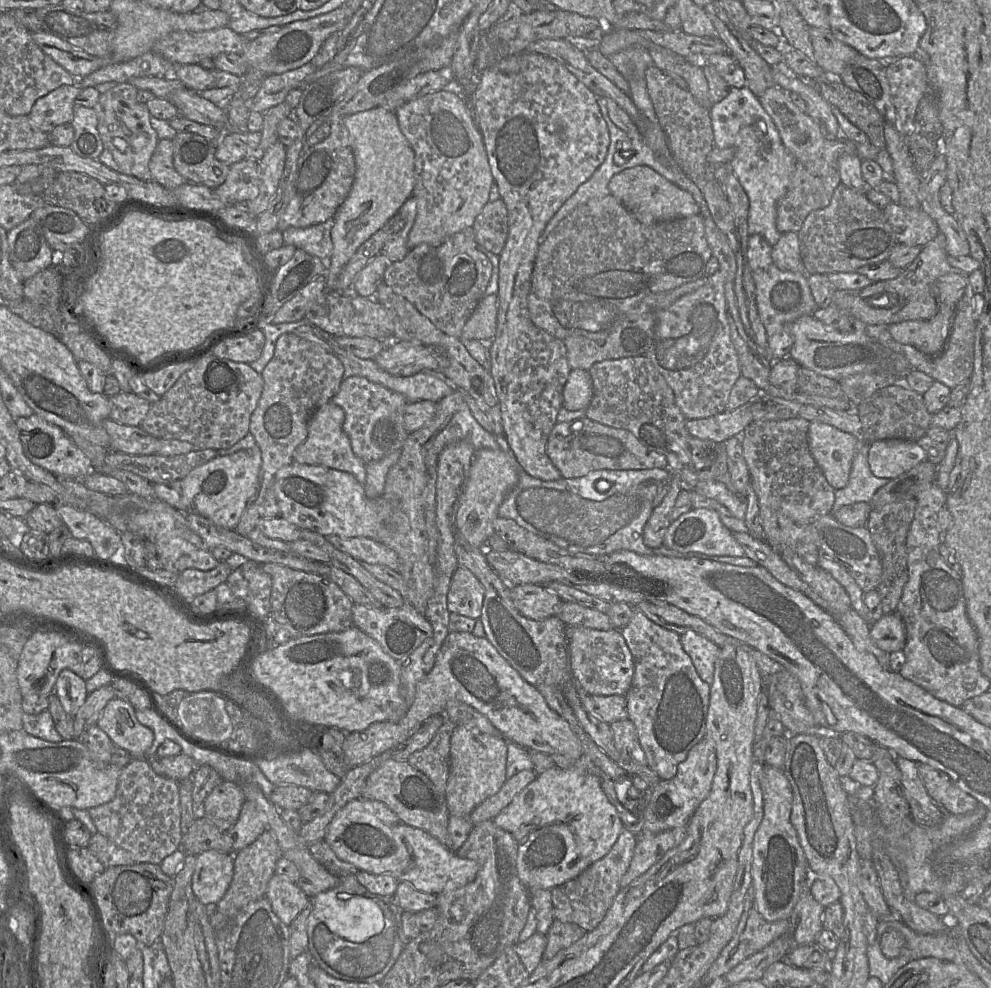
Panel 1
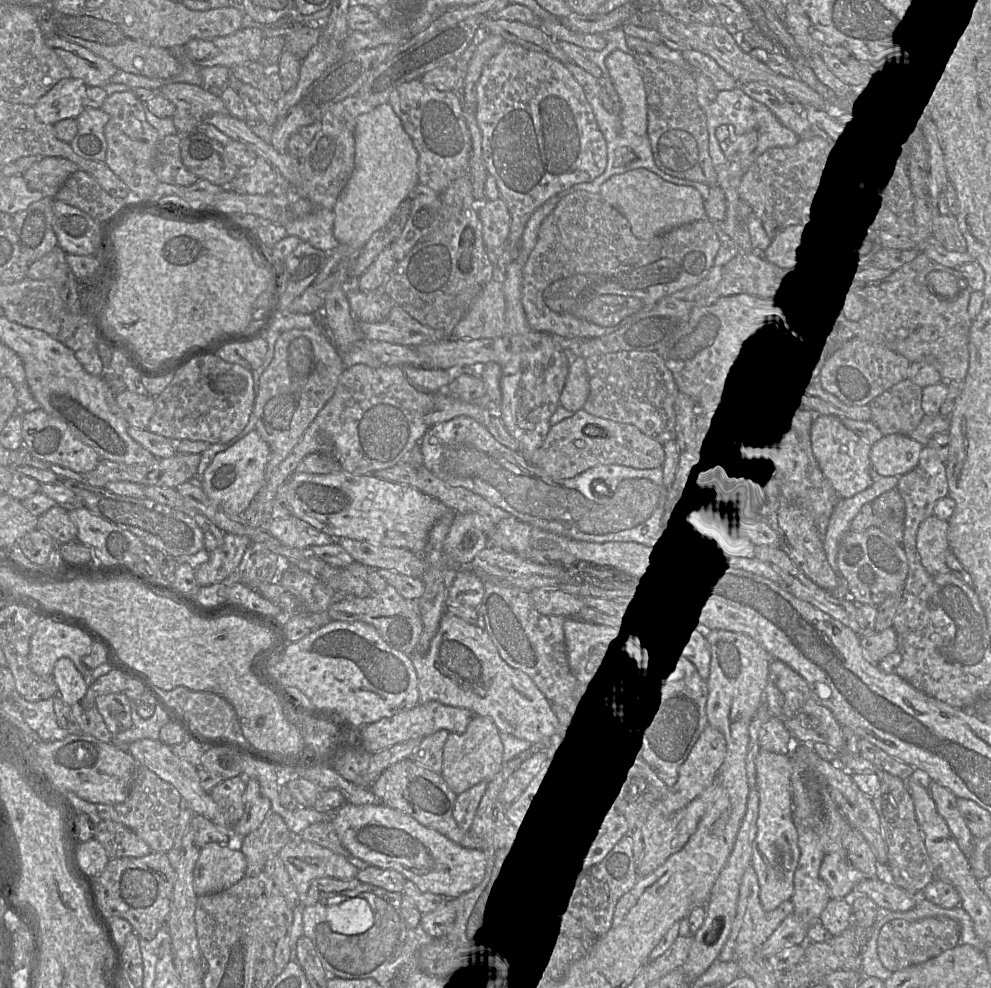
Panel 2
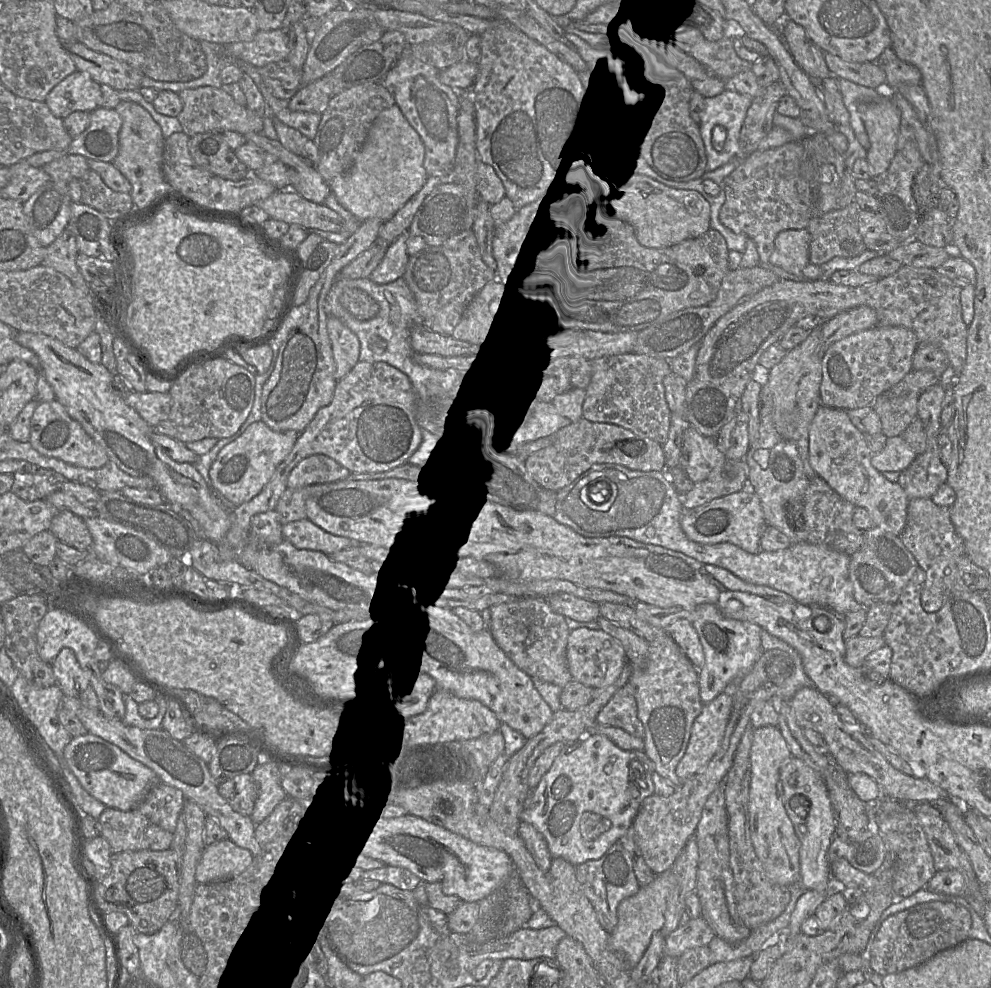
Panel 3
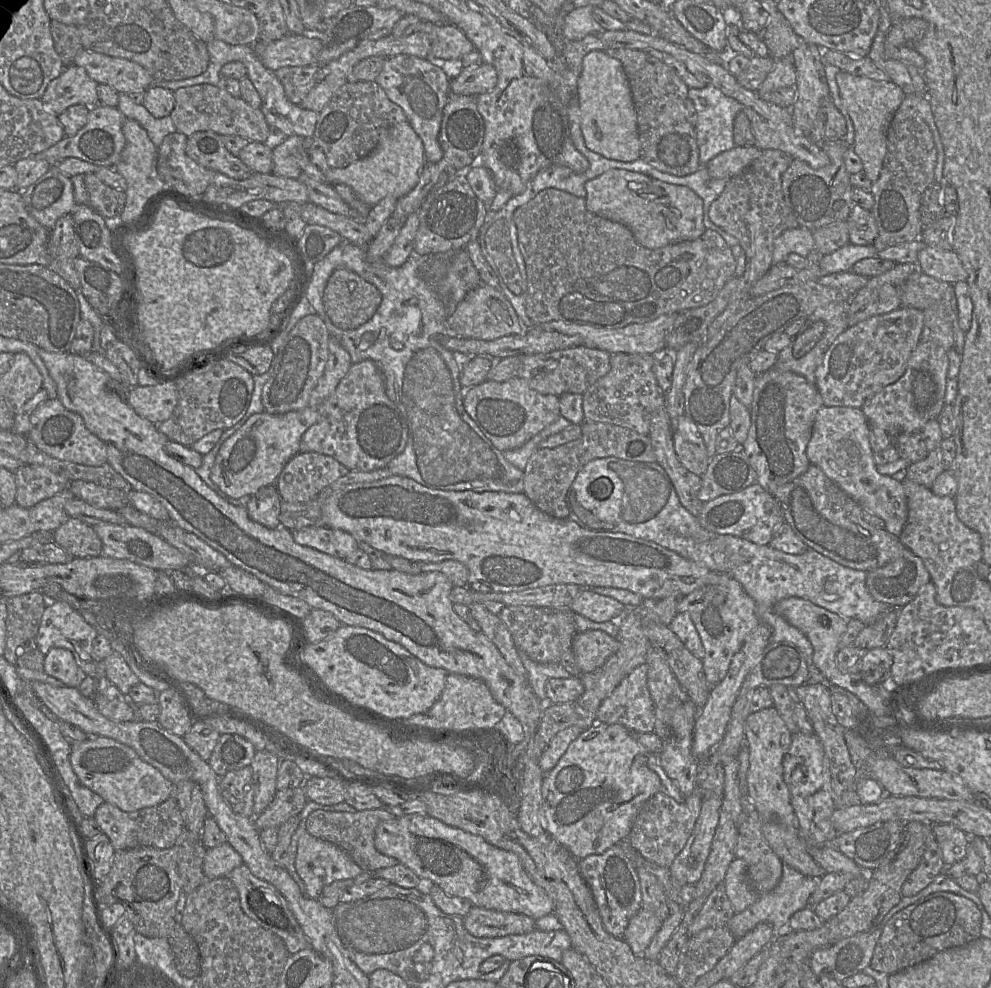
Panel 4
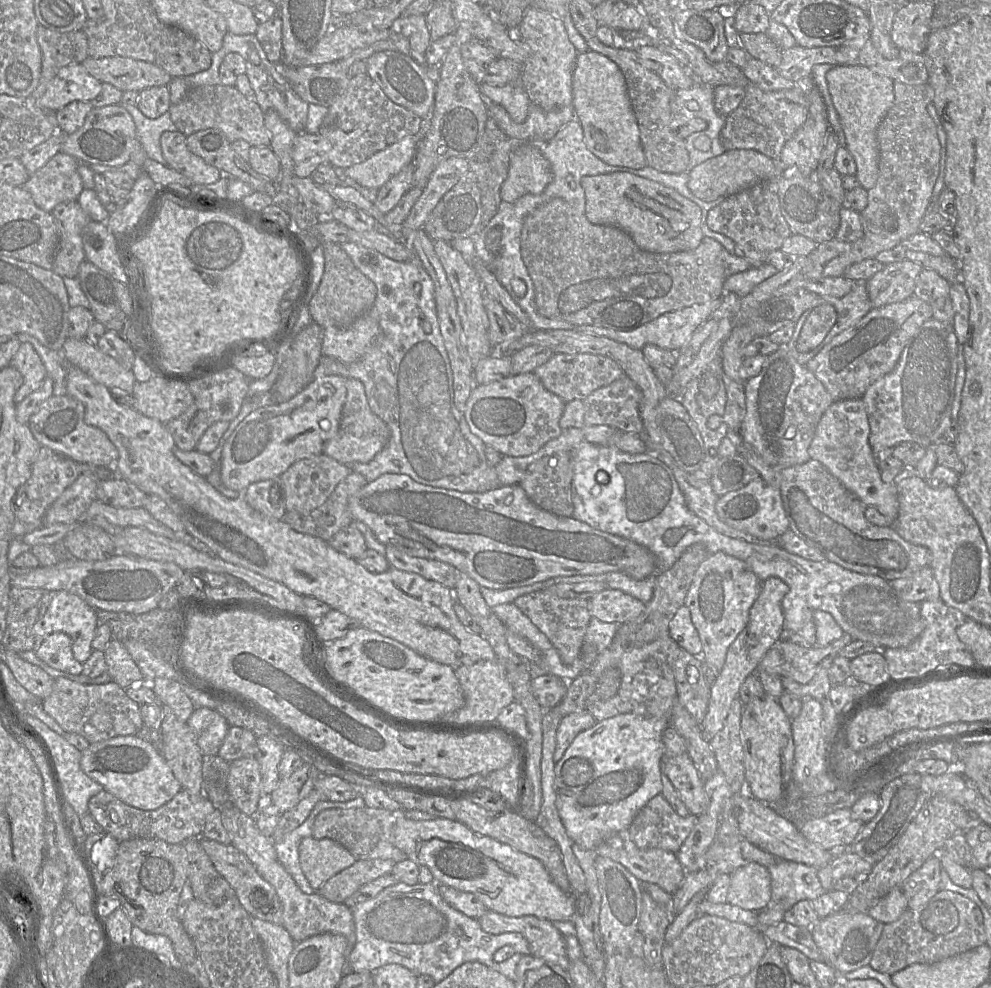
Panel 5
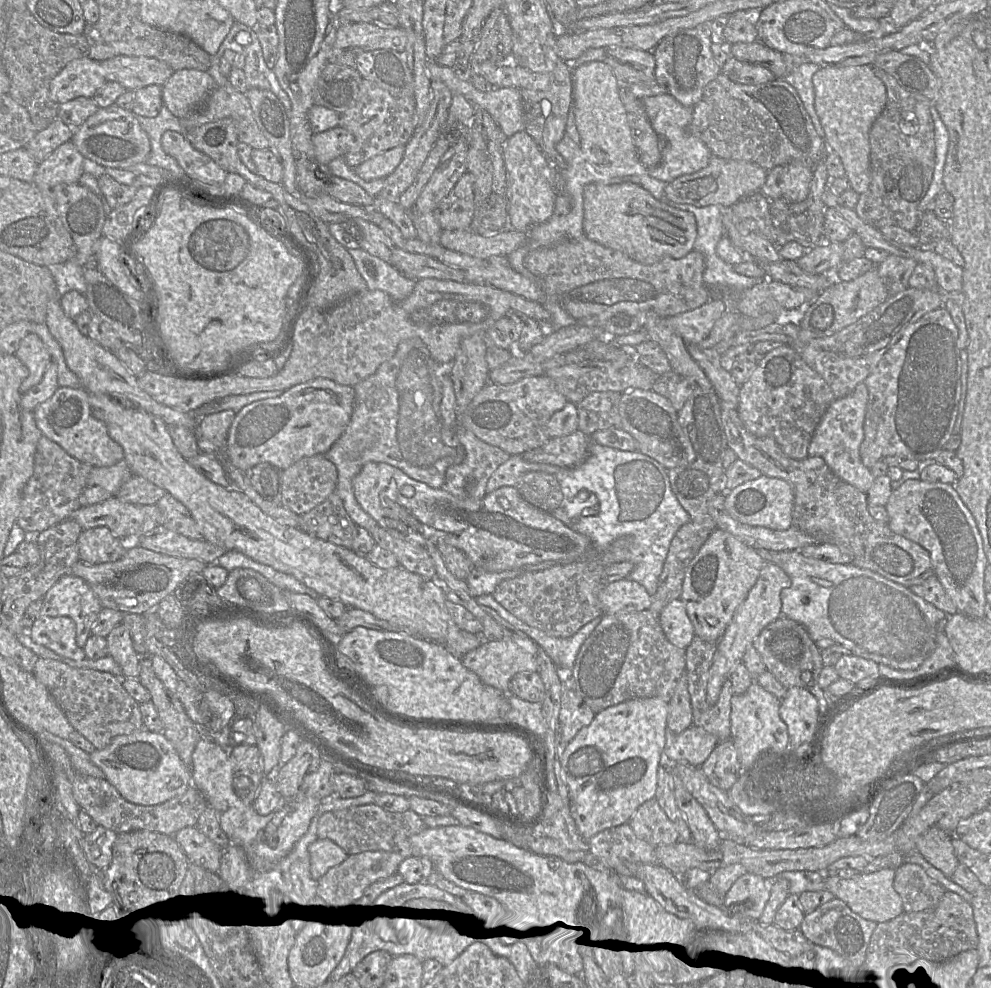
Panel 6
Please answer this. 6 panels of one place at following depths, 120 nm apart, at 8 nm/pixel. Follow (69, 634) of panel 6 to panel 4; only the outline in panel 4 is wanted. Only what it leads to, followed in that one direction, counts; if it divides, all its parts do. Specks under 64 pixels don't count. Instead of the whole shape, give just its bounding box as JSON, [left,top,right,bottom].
[44,648,87,688]

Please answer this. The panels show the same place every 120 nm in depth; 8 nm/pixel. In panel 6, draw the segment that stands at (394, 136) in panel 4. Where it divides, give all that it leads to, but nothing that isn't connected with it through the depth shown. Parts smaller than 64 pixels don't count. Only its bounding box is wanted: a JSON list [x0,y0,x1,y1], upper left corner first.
[354,145,405,180]

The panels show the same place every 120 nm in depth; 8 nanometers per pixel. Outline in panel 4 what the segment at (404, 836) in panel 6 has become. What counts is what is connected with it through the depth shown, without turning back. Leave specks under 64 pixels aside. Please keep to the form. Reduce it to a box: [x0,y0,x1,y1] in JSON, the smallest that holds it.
[306,809,400,872]

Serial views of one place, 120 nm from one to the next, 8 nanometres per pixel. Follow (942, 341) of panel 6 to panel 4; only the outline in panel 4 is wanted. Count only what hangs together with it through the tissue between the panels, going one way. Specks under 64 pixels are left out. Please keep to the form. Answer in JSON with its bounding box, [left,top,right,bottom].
[861,341,949,438]

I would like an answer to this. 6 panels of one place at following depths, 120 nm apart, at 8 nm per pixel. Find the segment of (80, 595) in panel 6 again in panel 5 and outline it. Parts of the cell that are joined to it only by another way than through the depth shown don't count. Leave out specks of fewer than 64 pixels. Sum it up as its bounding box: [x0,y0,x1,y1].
[33,591,98,664]

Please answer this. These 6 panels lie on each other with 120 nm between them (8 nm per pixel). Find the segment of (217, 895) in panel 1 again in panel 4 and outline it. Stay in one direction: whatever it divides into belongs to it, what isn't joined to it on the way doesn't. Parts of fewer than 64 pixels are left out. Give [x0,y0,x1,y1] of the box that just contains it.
[203,843,242,879]

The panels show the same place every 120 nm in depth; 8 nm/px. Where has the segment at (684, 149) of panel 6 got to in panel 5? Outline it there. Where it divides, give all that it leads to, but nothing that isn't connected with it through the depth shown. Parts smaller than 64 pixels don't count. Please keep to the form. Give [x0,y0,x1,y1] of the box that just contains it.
[671,83,726,173]

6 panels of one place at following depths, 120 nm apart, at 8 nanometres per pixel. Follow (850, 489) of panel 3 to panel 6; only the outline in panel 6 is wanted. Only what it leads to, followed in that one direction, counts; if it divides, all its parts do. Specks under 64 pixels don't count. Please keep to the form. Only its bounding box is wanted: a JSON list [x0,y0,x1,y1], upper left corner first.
[808,383,875,493]

